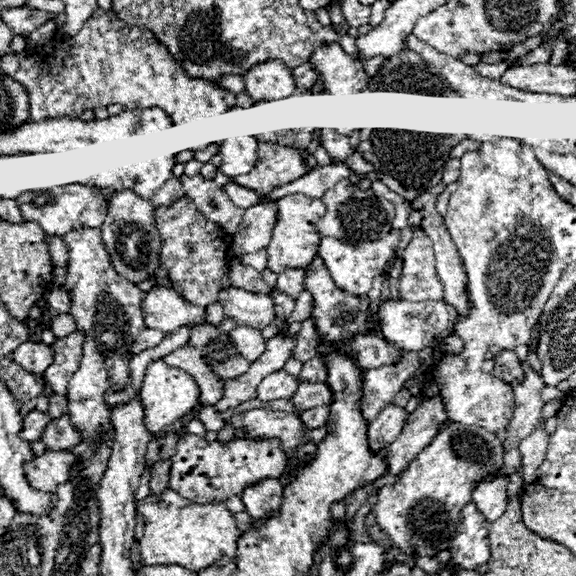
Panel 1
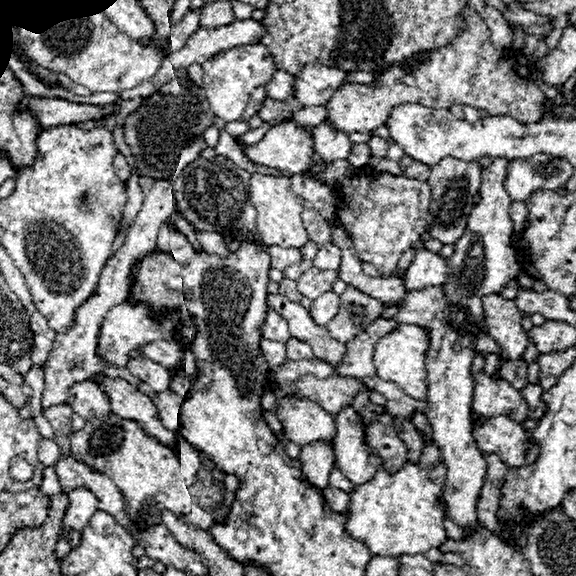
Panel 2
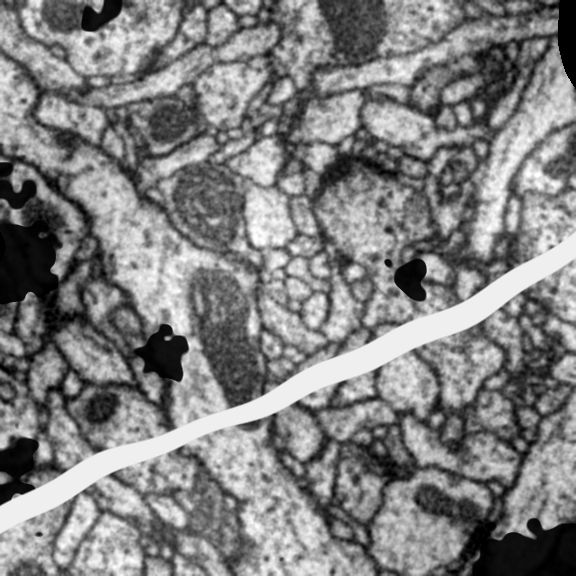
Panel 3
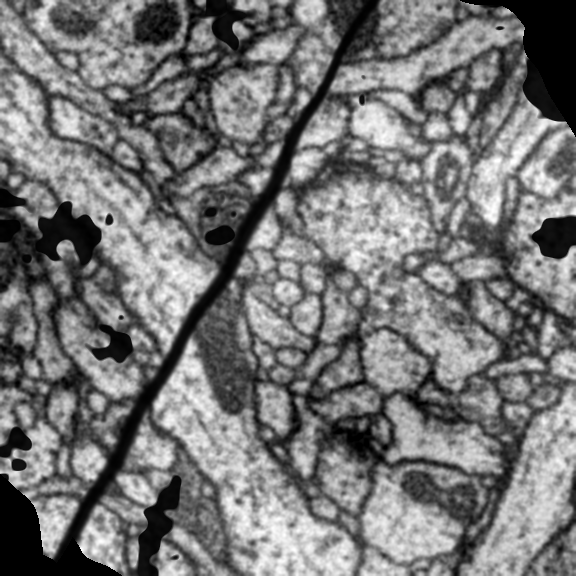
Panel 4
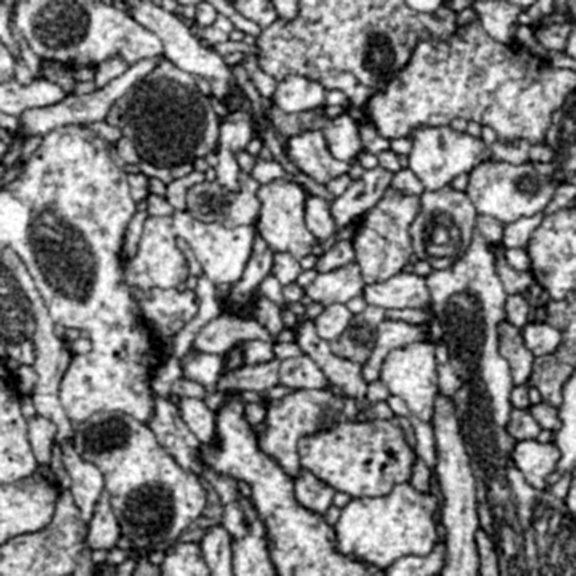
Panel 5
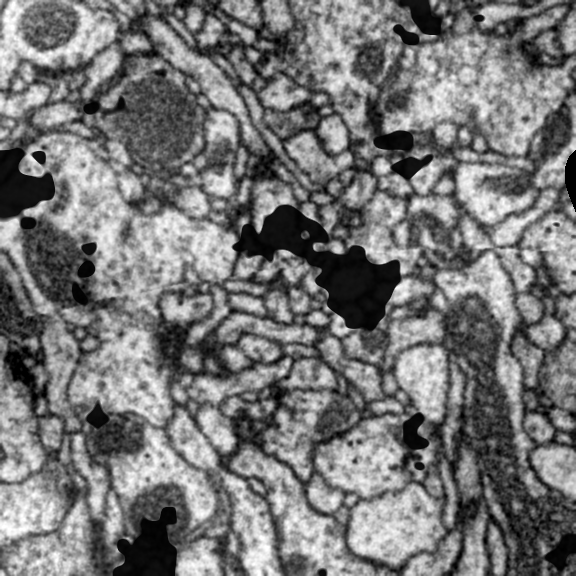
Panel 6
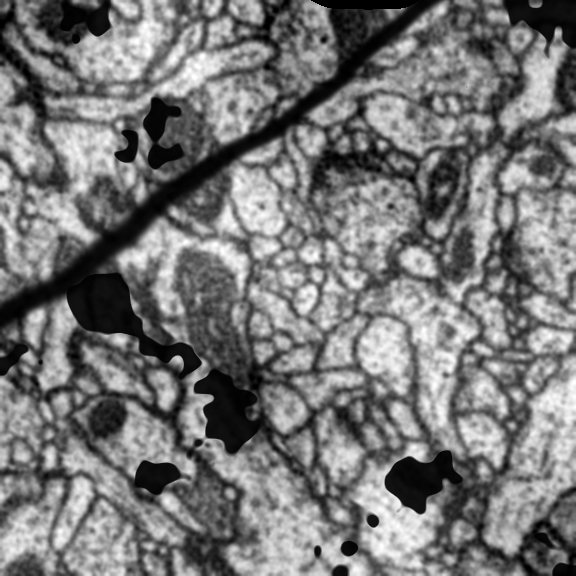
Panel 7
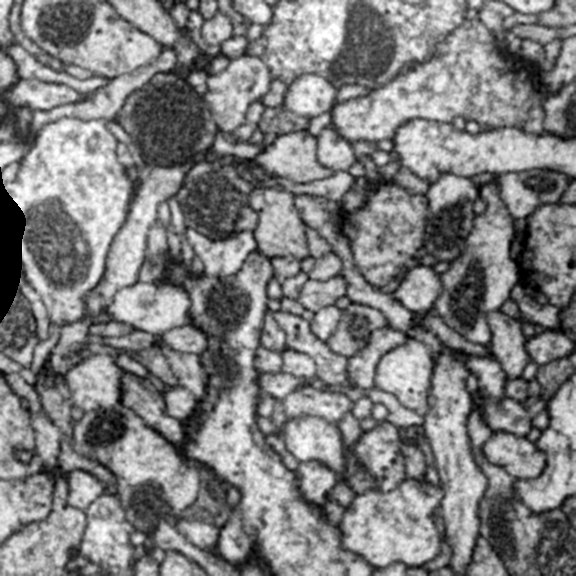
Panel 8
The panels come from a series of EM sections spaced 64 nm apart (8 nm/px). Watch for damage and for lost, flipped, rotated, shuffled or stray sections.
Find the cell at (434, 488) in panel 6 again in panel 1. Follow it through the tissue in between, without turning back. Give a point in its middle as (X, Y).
(159, 475)

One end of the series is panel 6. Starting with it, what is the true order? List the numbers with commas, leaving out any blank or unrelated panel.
6, 5, 1, 8, 2, 7, 3, 4

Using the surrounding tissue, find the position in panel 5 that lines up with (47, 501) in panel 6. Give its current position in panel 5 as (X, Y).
(36, 502)

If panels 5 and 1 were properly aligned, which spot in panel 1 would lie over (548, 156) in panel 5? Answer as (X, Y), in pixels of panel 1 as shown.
(26, 141)

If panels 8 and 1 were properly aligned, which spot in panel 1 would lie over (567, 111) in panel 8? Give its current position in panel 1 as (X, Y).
(7, 96)

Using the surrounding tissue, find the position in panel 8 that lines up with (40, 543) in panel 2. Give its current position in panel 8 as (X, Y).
(40, 529)

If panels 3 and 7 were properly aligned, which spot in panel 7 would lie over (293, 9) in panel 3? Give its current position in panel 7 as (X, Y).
(298, 21)

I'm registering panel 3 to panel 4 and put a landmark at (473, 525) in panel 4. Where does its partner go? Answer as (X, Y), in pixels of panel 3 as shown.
(480, 531)

